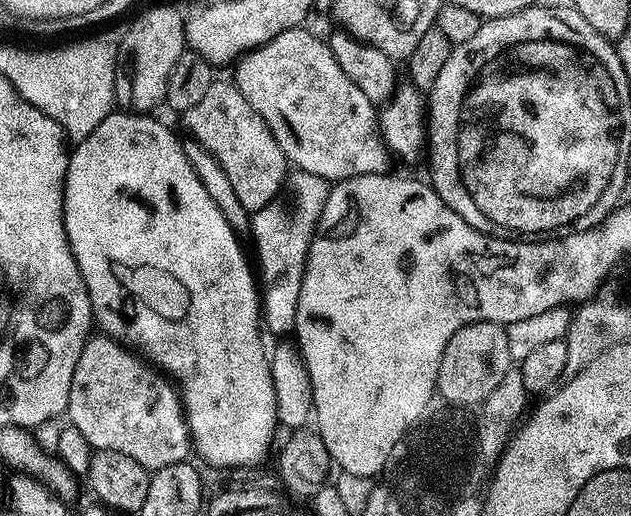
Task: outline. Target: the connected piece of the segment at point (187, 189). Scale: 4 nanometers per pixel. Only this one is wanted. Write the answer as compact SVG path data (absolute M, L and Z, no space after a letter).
M112 111L104 119L104 123L100 123L100 127L96 127L96 131L88 135L88 139L73 146L69 159L62 214L70 250L76 259L76 267L80 267L80 275L88 291L93 324L97 328L99 325L102 328L99 330L105 336L119 341L127 349L141 355L173 382L180 394L186 428L190 432L193 448L208 464L219 465L222 469L238 469L241 465L254 465L257 461L264 460L270 444L274 441L274 432L279 432L280 426L268 349L262 346L264 325L260 320L260 285L256 280L256 273L254 275L250 270L250 265L242 254L242 245L238 242L241 241L239 234L235 233L228 219L220 215L220 207L212 203L212 195L204 191L200 175L196 175L192 163L188 163L188 155L184 155L180 137L164 122L157 121L154 115Z

